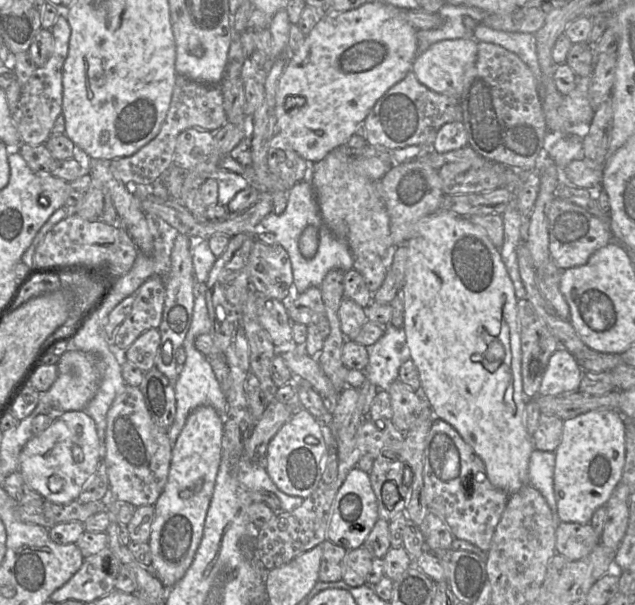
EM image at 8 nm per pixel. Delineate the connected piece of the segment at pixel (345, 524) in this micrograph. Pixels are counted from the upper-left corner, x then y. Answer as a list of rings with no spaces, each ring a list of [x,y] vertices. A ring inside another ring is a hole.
[[[354,467],[334,498],[326,533],[327,539],[347,551],[359,548],[363,546],[378,519],[377,500],[371,487],[369,473]]]

